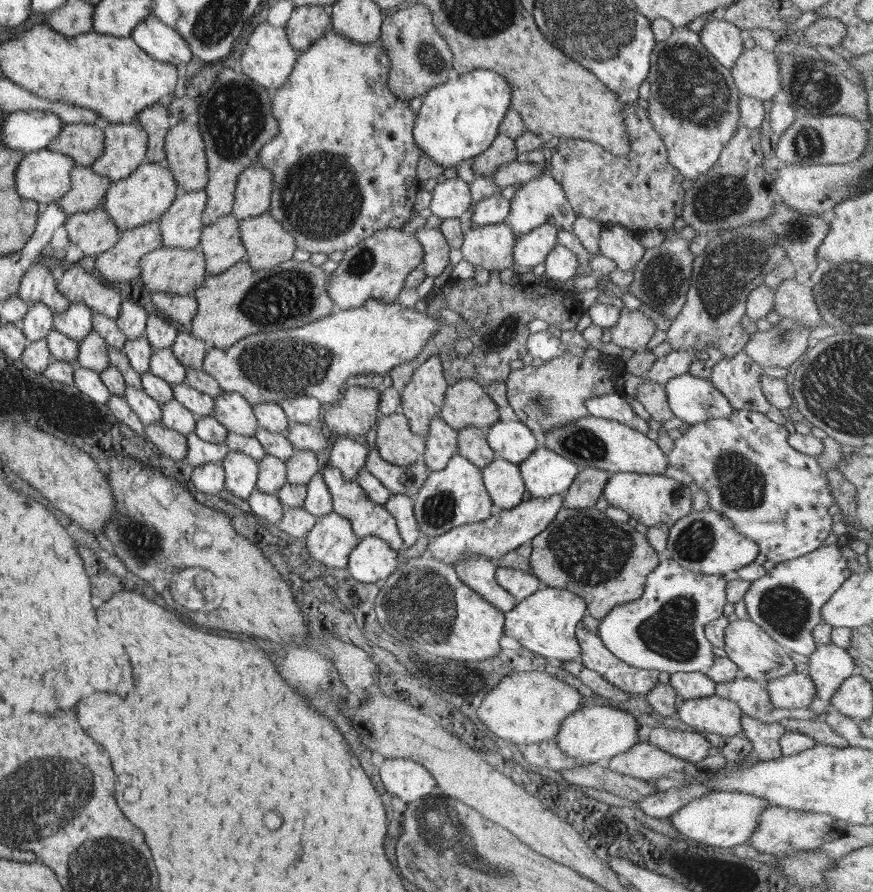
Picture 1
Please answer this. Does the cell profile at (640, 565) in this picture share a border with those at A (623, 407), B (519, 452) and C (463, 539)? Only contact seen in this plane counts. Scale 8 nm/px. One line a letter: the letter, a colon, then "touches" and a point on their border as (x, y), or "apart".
A: apart
B: apart
C: touches (548, 523)

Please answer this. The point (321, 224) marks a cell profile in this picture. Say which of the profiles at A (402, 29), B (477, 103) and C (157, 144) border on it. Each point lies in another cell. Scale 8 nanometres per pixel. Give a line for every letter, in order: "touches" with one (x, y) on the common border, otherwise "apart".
A: touches (388, 73)
B: touches (413, 136)
C: apart

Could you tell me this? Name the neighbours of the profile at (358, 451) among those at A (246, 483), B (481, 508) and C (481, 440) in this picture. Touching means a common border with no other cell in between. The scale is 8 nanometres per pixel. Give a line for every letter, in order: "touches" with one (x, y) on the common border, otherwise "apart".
A: apart
B: apart
C: apart

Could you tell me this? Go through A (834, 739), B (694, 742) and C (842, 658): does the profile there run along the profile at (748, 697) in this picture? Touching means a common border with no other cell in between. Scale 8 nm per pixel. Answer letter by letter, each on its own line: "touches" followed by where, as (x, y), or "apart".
A: touches (796, 718)
B: apart
C: touches (815, 711)

